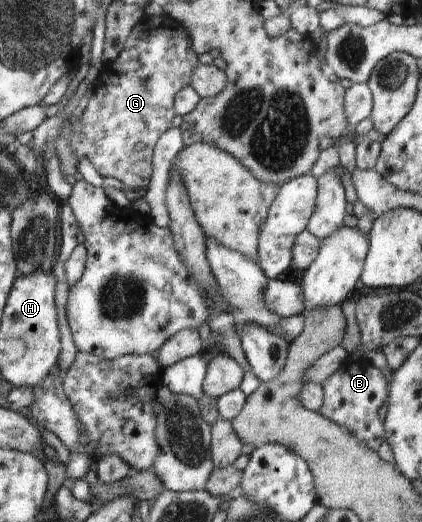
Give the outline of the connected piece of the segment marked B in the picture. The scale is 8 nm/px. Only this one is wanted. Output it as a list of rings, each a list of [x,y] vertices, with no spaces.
[[[349,355],[342,362],[341,368],[321,384],[324,397],[318,413],[345,427],[359,442],[376,451],[386,439],[385,427],[379,418],[379,408],[388,399],[387,381],[368,359],[355,360]]]

